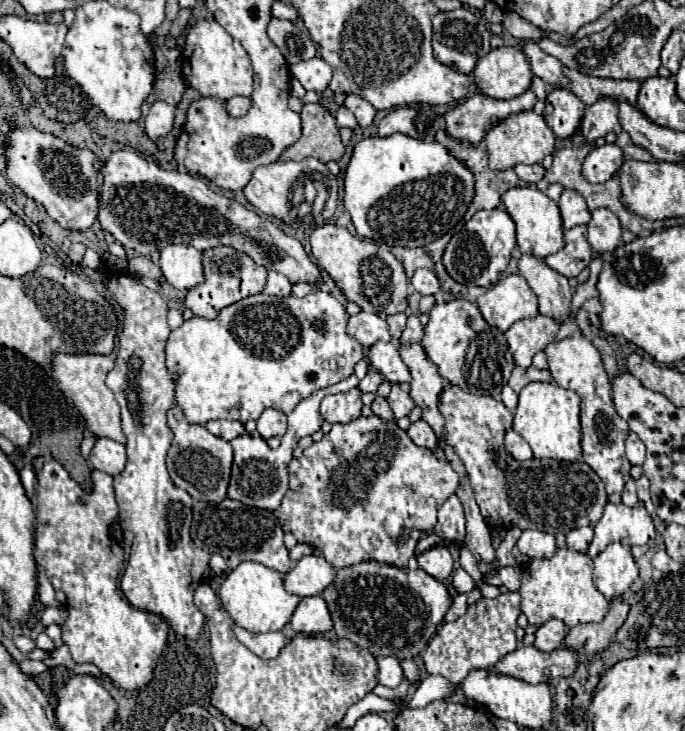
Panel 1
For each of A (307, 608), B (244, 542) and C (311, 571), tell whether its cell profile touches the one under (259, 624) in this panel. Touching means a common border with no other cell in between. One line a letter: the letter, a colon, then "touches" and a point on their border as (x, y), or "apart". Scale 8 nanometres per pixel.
A: touches (294, 610)
B: touches (259, 562)
C: touches (286, 589)

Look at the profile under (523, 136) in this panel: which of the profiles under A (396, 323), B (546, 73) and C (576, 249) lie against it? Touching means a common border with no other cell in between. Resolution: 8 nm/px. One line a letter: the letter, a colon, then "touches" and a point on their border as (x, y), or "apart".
A: apart
B: apart
C: apart

